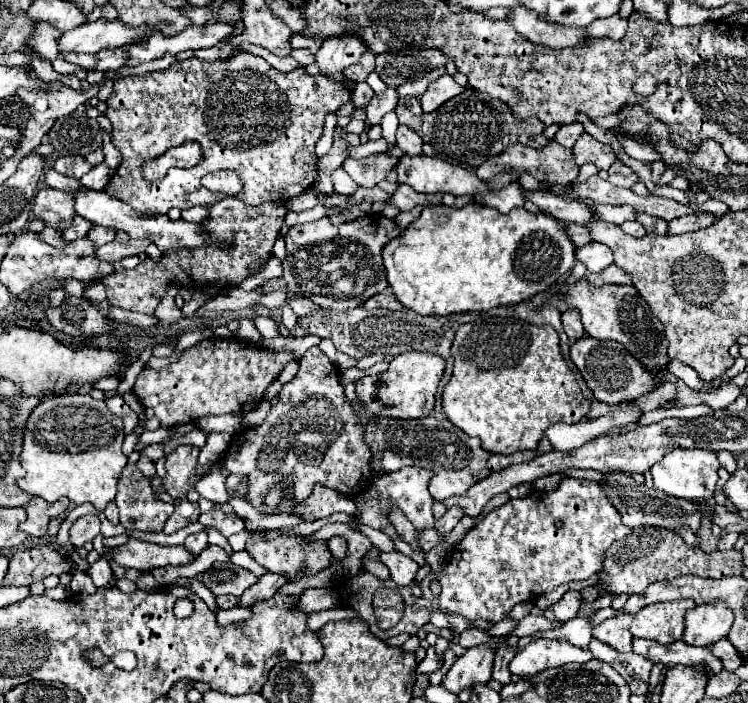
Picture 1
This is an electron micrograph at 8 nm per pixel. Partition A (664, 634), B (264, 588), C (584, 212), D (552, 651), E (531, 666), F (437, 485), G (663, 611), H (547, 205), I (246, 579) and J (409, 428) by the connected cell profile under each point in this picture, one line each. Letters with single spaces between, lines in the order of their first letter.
A G
B
C H
D E
F J
I

